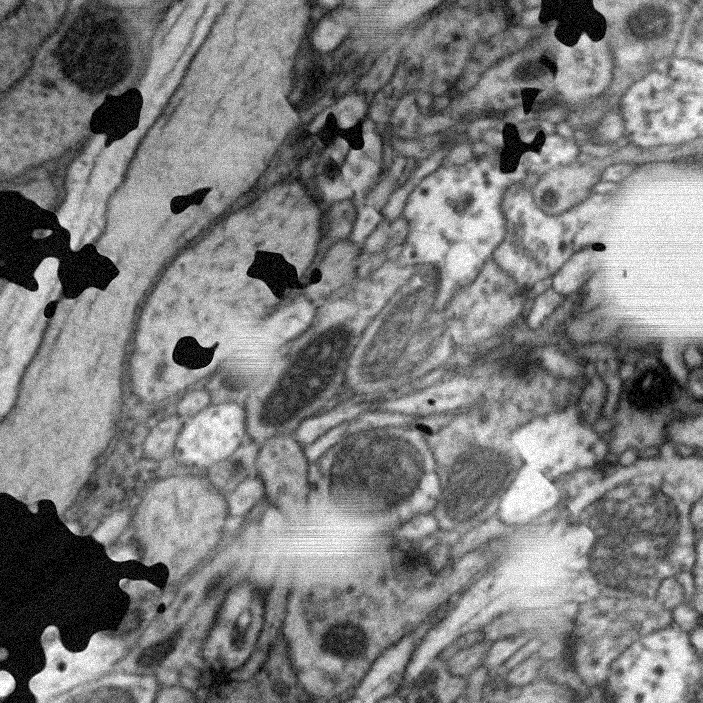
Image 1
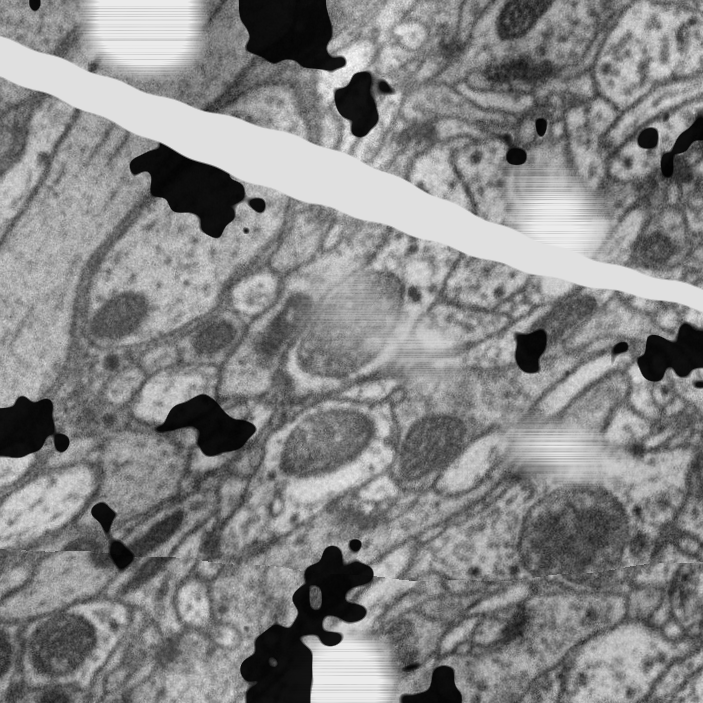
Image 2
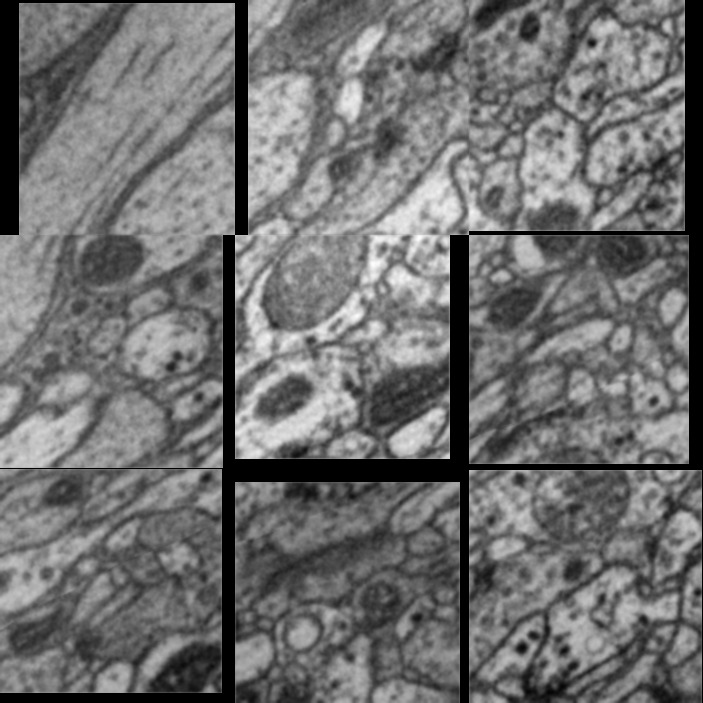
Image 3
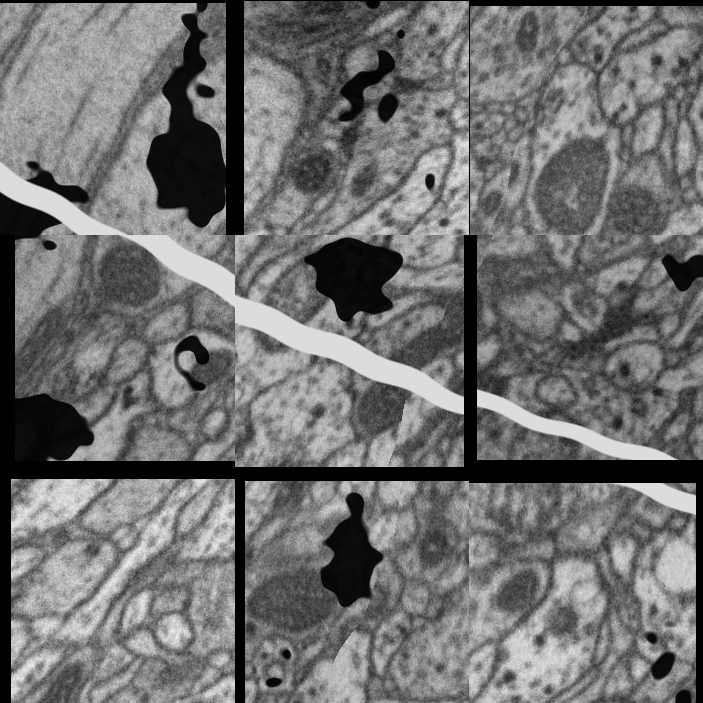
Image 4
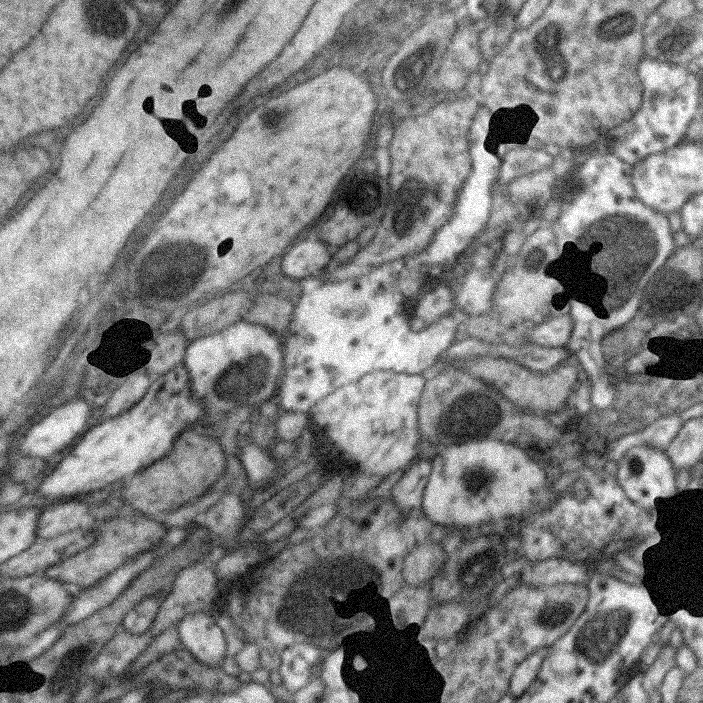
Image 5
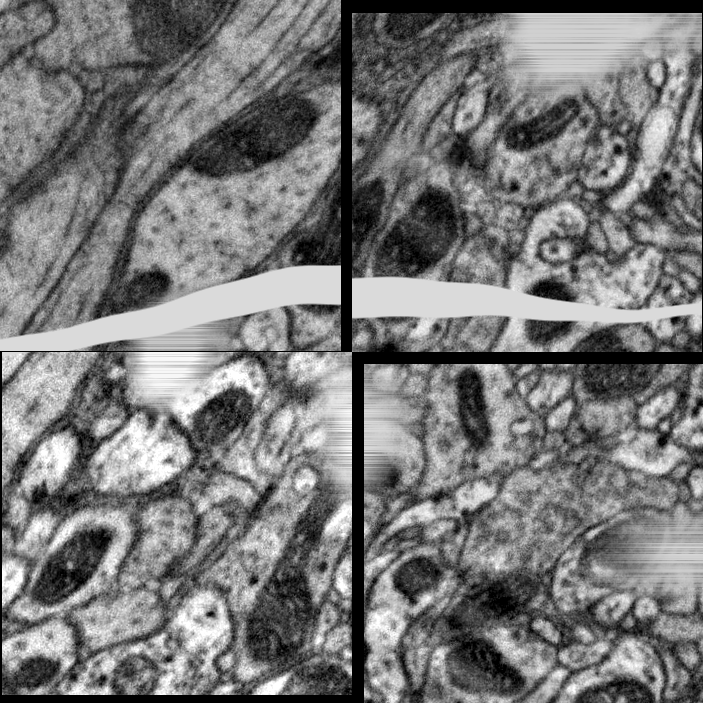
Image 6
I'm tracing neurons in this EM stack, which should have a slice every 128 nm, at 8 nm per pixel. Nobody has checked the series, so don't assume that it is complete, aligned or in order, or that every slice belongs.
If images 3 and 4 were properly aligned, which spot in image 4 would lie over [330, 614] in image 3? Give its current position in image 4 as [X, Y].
[303, 655]

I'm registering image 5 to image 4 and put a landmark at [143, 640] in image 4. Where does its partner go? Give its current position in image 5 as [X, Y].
[162, 626]

